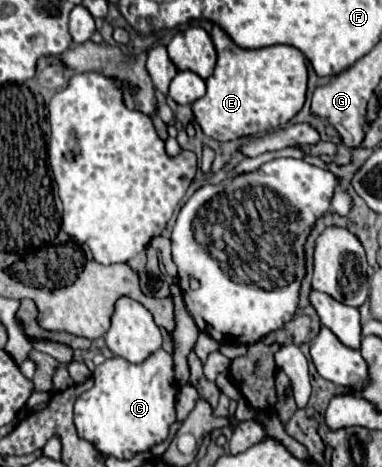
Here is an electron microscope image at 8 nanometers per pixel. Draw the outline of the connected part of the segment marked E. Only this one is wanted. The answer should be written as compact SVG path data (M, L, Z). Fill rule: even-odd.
M213 26L211 38L217 50L217 66L207 78L207 94L193 102L193 114L203 128L203 132L215 140L239 140L243 136L253 136L257 132L269 132L285 126L305 104L307 94L307 60L295 48L287 44L275 44L259 50L239 48L219 26Z

